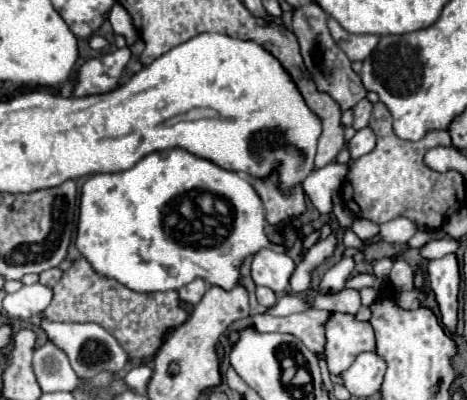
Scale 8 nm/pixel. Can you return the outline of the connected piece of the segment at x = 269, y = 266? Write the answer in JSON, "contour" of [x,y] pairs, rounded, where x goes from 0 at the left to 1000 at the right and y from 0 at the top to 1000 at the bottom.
{"contour":[[[559,623],[537,658],[537,693],[546,713],[567,713],[589,733],[606,733],[619,713],[619,693],[632,658],[619,638],[593,633],[585,623]]]}

